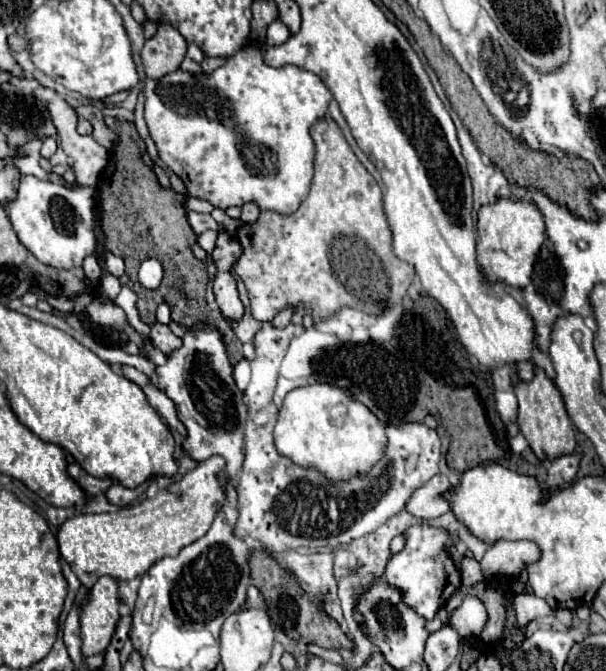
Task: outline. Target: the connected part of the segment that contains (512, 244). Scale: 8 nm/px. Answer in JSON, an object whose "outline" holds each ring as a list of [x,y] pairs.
{"outline":[[[497,199],[495,203],[485,203],[479,209],[477,233],[477,259],[489,281],[501,281],[509,287],[527,287],[533,273],[535,257],[547,237],[543,213],[535,205],[535,201]]]}

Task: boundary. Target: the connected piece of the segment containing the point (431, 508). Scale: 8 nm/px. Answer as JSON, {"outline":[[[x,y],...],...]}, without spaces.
{"outline":[[[435,475],[431,481],[413,491],[405,509],[419,519],[435,519],[449,511],[449,501],[443,497],[447,489],[453,489],[449,477]]]}

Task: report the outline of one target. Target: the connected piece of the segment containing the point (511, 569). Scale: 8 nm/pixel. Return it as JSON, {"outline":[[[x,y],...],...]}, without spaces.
{"outline":[[[497,541],[481,559],[485,579],[495,575],[519,575],[525,563],[539,559],[539,549],[531,541]]]}

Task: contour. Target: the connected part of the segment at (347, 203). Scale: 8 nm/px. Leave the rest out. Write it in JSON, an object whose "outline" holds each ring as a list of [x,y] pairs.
{"outline":[[[325,115],[313,125],[311,137],[315,141],[315,175],[311,191],[301,201],[299,209],[291,215],[263,211],[253,225],[241,225],[235,233],[243,247],[243,255],[235,263],[233,271],[247,287],[251,315],[257,321],[271,321],[277,313],[283,311],[285,305],[295,307],[297,303],[311,307],[315,321],[343,305],[351,305],[367,313],[377,313],[385,301],[399,303],[415,277],[415,269],[393,253],[391,229],[383,211],[383,193],[377,181],[355,157],[337,123]]]}

